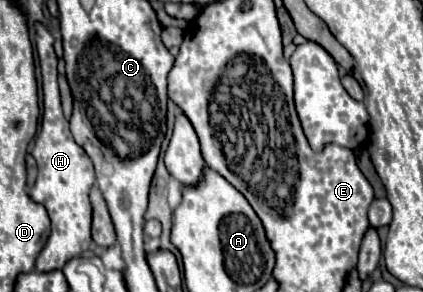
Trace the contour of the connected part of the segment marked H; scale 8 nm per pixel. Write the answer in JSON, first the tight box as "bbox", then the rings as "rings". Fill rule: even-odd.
{"bbox":[29,23,95,273],"rings":[[[35,23],[35,47],[41,63],[45,109],[43,109],[41,133],[37,135],[35,147],[31,151],[31,155],[37,161],[39,175],[37,175],[37,183],[29,191],[29,197],[37,203],[43,203],[43,207],[51,217],[51,235],[37,257],[37,267],[35,267],[41,273],[49,273],[55,269],[63,269],[63,265],[69,259],[81,255],[91,245],[89,191],[95,185],[95,173],[93,173],[93,163],[89,161],[87,153],[73,141],[73,135],[69,131],[69,121],[63,117],[59,87],[57,87],[57,55],[53,51],[53,35],[41,23]]]}

